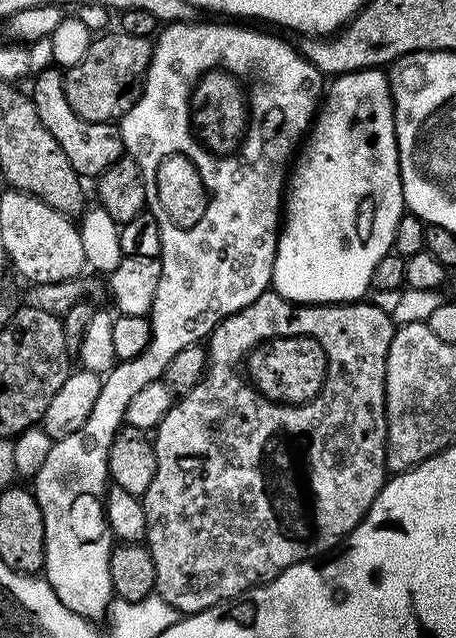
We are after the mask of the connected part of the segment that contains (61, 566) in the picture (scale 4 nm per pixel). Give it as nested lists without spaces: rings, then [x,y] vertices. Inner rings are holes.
[[[223,22],[227,24],[199,23],[168,24],[154,37],[151,64],[147,68],[147,77],[143,79],[143,93],[139,95],[133,107],[117,122],[126,155],[132,156],[137,162],[137,166],[141,166],[141,174],[145,178],[147,208],[153,214],[153,218],[157,218],[157,226],[161,226],[161,250],[158,255],[161,260],[161,282],[157,282],[157,294],[153,298],[153,306],[149,313],[151,344],[145,346],[145,350],[141,350],[141,354],[137,354],[137,358],[118,361],[102,377],[97,402],[93,404],[93,410],[89,412],[89,418],[85,418],[85,426],[81,426],[81,430],[73,430],[73,434],[69,434],[69,438],[54,441],[49,450],[49,455],[45,458],[44,464],[41,465],[41,470],[37,470],[37,474],[33,477],[33,491],[37,502],[41,506],[41,514],[45,522],[45,562],[43,563],[45,579],[57,594],[57,598],[61,598],[65,607],[73,614],[82,616],[88,622],[99,622],[95,620],[101,619],[102,616],[104,619],[108,615],[113,599],[111,579],[109,578],[109,558],[111,557],[113,540],[110,535],[105,534],[105,497],[109,487],[107,474],[109,446],[113,446],[113,438],[118,434],[119,429],[124,427],[129,402],[143,387],[149,386],[149,382],[160,379],[170,362],[177,354],[180,354],[181,350],[206,341],[210,337],[211,331],[222,320],[231,316],[237,310],[249,306],[249,302],[253,302],[262,292],[268,291],[272,287],[271,275],[273,274],[275,251],[279,245],[281,209],[285,204],[285,181],[289,176],[289,165],[292,163],[301,141],[308,135],[309,129],[312,127],[317,109],[321,104],[321,97],[325,92],[324,77],[300,54],[294,43],[286,44],[281,37],[270,36],[267,32],[258,32],[255,28],[238,28],[235,25],[238,23],[235,22]]]

